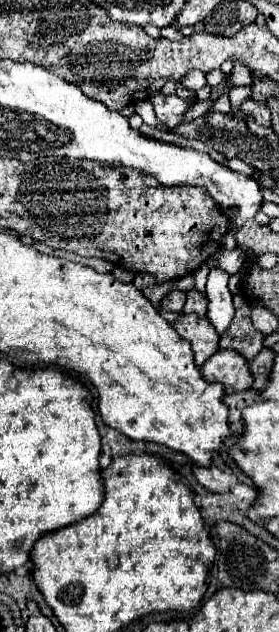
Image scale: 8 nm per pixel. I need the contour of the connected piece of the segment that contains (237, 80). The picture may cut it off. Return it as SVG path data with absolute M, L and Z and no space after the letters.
M236 62L236 64L234 64L234 70L226 76L226 80L222 82L222 86L228 90L230 86L232 86L232 88L234 88L234 86L248 86L250 82L252 82L252 76L250 76L248 68L246 68L244 64Z

